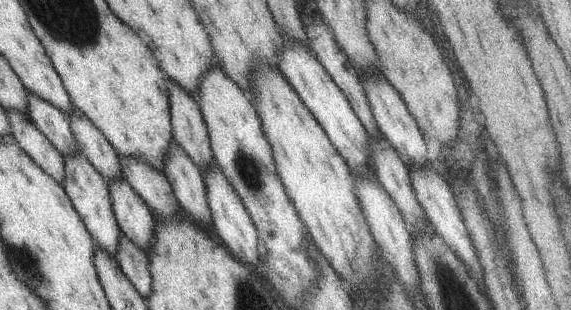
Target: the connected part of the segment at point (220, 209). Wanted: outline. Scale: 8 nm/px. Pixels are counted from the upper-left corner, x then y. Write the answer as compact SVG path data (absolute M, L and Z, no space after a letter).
M214 163L203 170L203 179L206 185L208 208L210 209L210 228L216 230L222 244L242 262L256 264L260 260L262 249L260 248L257 228L246 210L239 194L234 190L232 183L223 175L222 169Z

